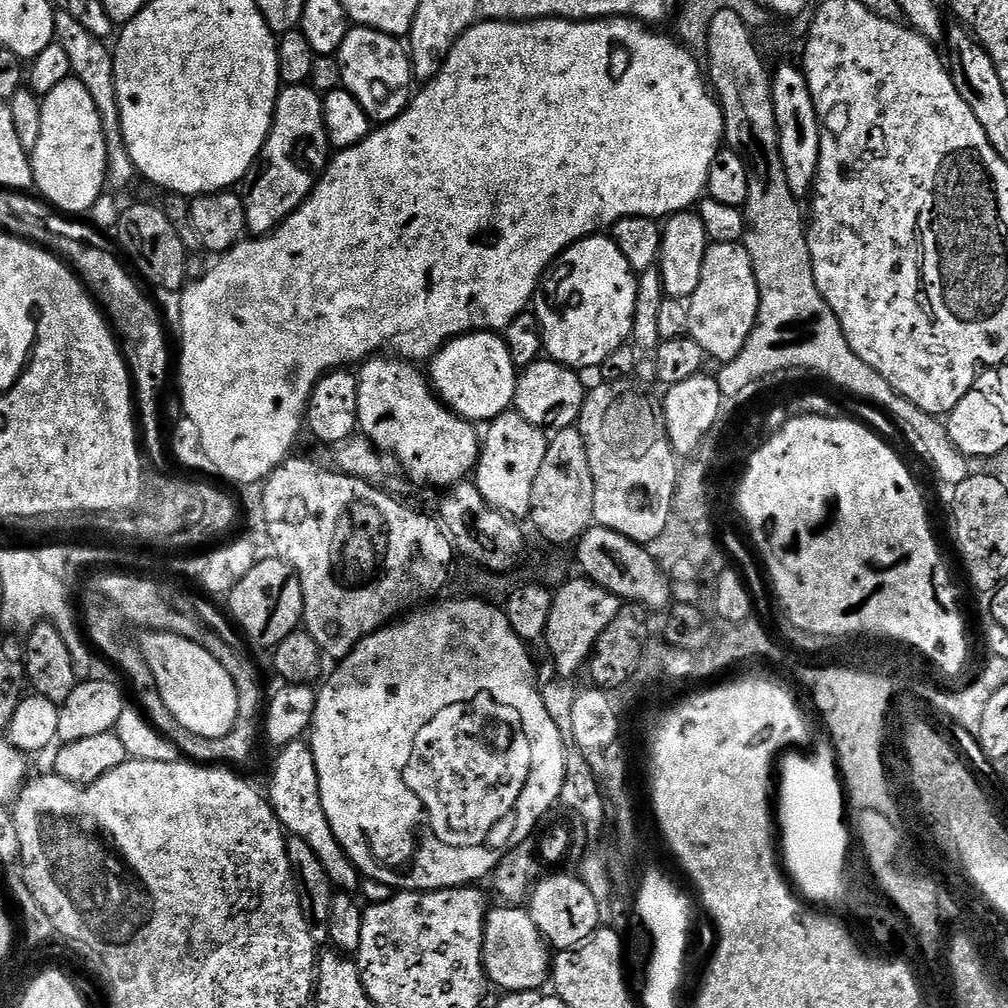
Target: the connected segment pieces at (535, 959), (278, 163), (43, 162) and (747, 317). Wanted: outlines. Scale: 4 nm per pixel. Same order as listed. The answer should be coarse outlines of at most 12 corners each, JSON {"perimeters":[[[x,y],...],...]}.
{"perimeters":[[[523,907],[484,922],[487,979],[508,994],[543,989],[550,945]],[[281,87],[243,197],[267,234],[312,193],[330,145],[321,93]],[[80,80],[43,97],[35,191],[64,212],[105,195],[102,118]],[[709,243],[687,335],[705,357],[747,349],[760,291],[743,243]]]}

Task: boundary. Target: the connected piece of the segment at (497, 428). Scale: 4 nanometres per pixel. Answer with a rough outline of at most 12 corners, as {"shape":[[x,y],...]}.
{"shape":[[517,410],[489,423],[474,469],[481,499],[521,520],[547,452]]}

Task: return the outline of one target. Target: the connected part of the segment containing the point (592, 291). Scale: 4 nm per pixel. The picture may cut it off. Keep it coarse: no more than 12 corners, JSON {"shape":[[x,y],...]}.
{"shape":[[587,236],[542,284],[543,351],[599,369],[634,326],[637,273]]}

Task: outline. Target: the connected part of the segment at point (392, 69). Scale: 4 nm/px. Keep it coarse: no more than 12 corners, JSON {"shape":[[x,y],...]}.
{"shape":[[349,27],[343,87],[369,118],[400,115],[414,64],[397,37]]}

